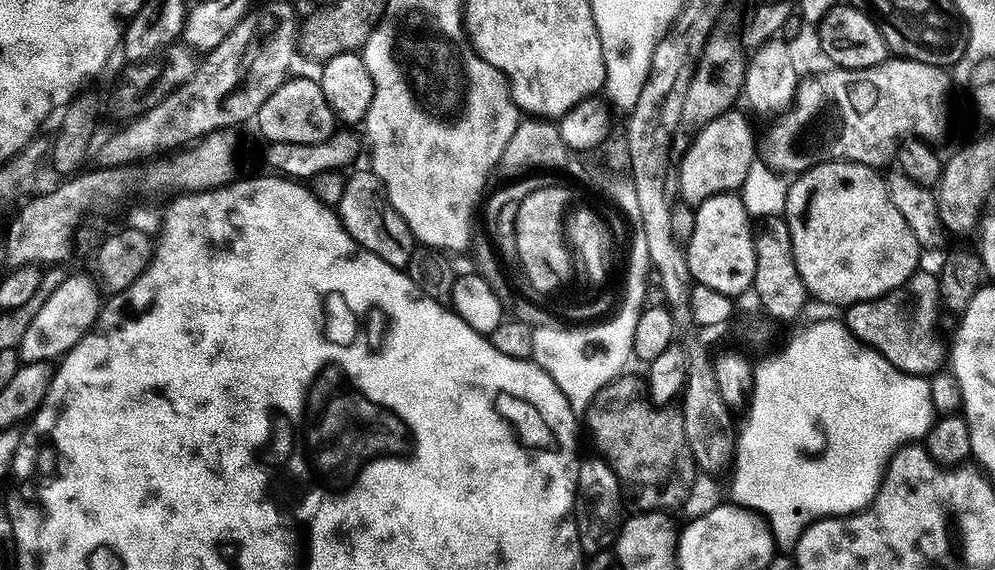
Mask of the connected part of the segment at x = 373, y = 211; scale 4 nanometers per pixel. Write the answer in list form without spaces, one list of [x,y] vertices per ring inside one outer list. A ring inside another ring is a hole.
[[[365,170],[347,179],[345,193],[338,205],[338,215],[354,242],[378,254],[382,262],[390,262],[390,266],[395,268],[407,269],[410,258],[418,247],[418,241],[412,235],[410,226],[406,226],[398,210],[394,210],[394,206],[389,202],[384,184],[376,177],[375,172]]]

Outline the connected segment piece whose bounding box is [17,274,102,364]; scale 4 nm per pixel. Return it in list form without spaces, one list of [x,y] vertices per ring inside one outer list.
[[[67,275],[58,289],[52,292],[44,307],[34,316],[29,329],[22,336],[17,357],[22,364],[53,363],[69,352],[93,327],[100,313],[102,300],[86,275]]]

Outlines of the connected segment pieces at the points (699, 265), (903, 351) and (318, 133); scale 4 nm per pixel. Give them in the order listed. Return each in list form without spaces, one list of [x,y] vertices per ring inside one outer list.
[[[736,192],[706,198],[706,202],[695,205],[695,209],[694,234],[686,242],[688,269],[693,281],[710,286],[710,290],[718,290],[718,294],[739,298],[754,282],[756,238],[753,217],[749,216]]]
[[[917,270],[908,279],[906,291],[887,292],[876,300],[860,300],[847,305],[845,312],[848,313],[842,316],[842,324],[853,339],[872,348],[898,370],[927,377],[941,371],[946,360],[946,344],[932,334],[932,319],[941,301],[940,282],[935,275],[924,271]]]
[[[299,74],[293,75],[278,90],[274,90],[274,94],[270,94],[270,98],[266,98],[266,102],[262,102],[262,106],[254,117],[254,124],[260,127],[261,134],[266,138],[265,141],[290,142],[291,144],[318,144],[330,139],[332,133],[338,128],[336,116],[326,102],[326,94],[322,94],[320,89],[319,79],[312,77],[311,80],[310,77],[299,76]]]

